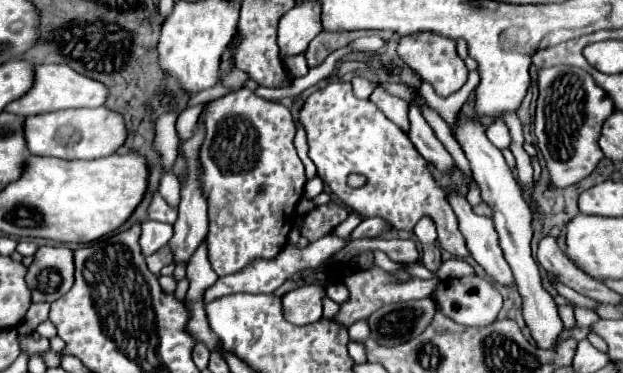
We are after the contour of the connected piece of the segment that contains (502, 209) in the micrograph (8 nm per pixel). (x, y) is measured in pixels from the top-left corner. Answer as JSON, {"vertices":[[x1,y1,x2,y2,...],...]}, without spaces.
{"vertices":[[458,112,454,138,470,162,474,180,478,182,478,186,482,190,482,200,494,208,494,224,496,224,496,232,500,236,500,248,504,252,506,262,512,268,514,282,516,282,518,292,522,296,524,322,530,328,530,334,540,348,544,348,544,350,556,348,558,336,562,334,564,326,562,326,562,320,558,316,556,302,544,290,542,280,540,280,540,272,538,272,538,264,534,262,534,258,530,254,530,240,532,240,530,220,532,220,532,216,530,216,530,208,528,208,526,200,522,198,522,190,518,188,514,176,512,176,512,170,508,170,508,164,504,162,502,152,486,138,486,128,482,126,480,120,468,118,462,112]]}

